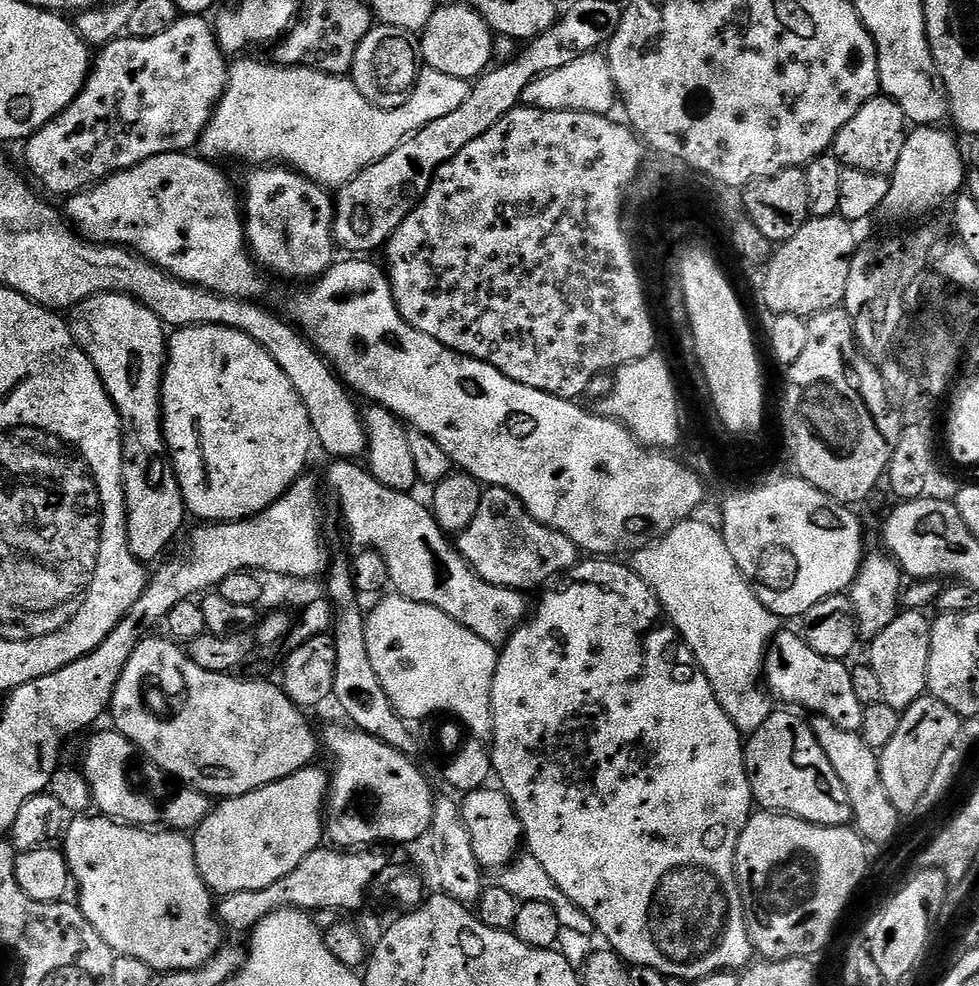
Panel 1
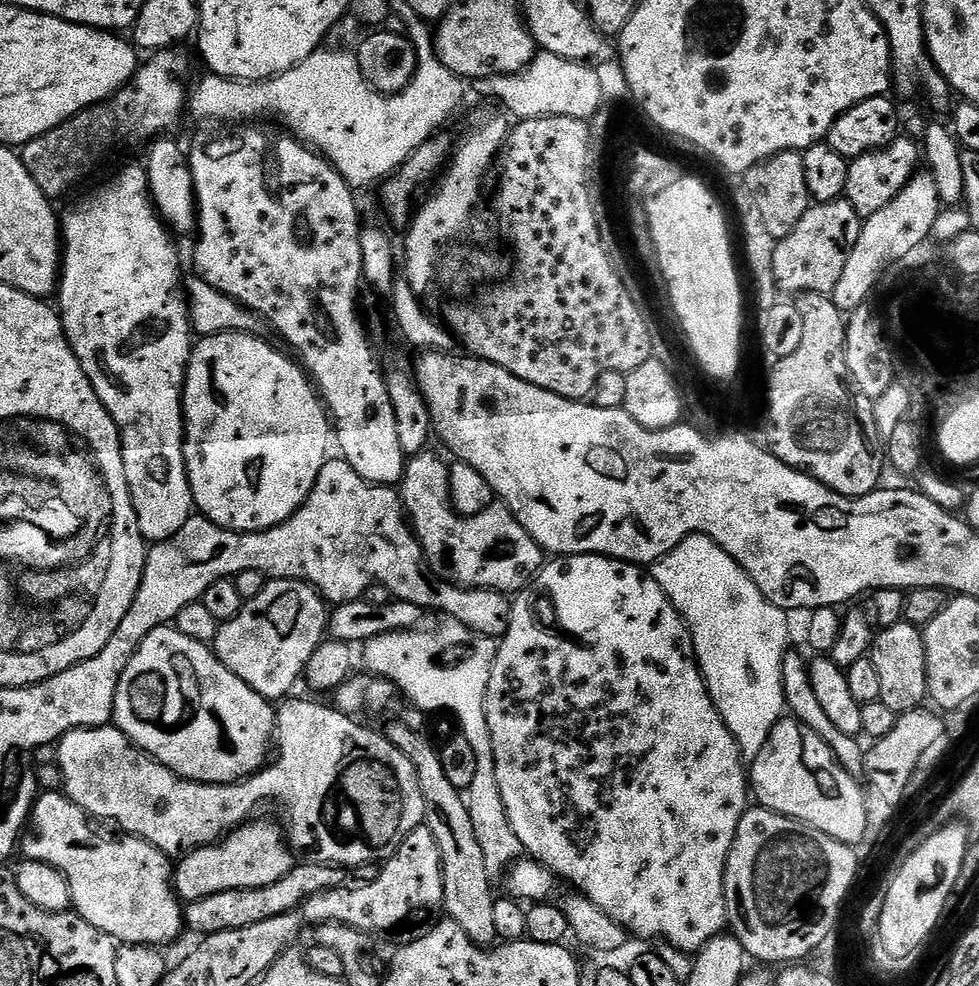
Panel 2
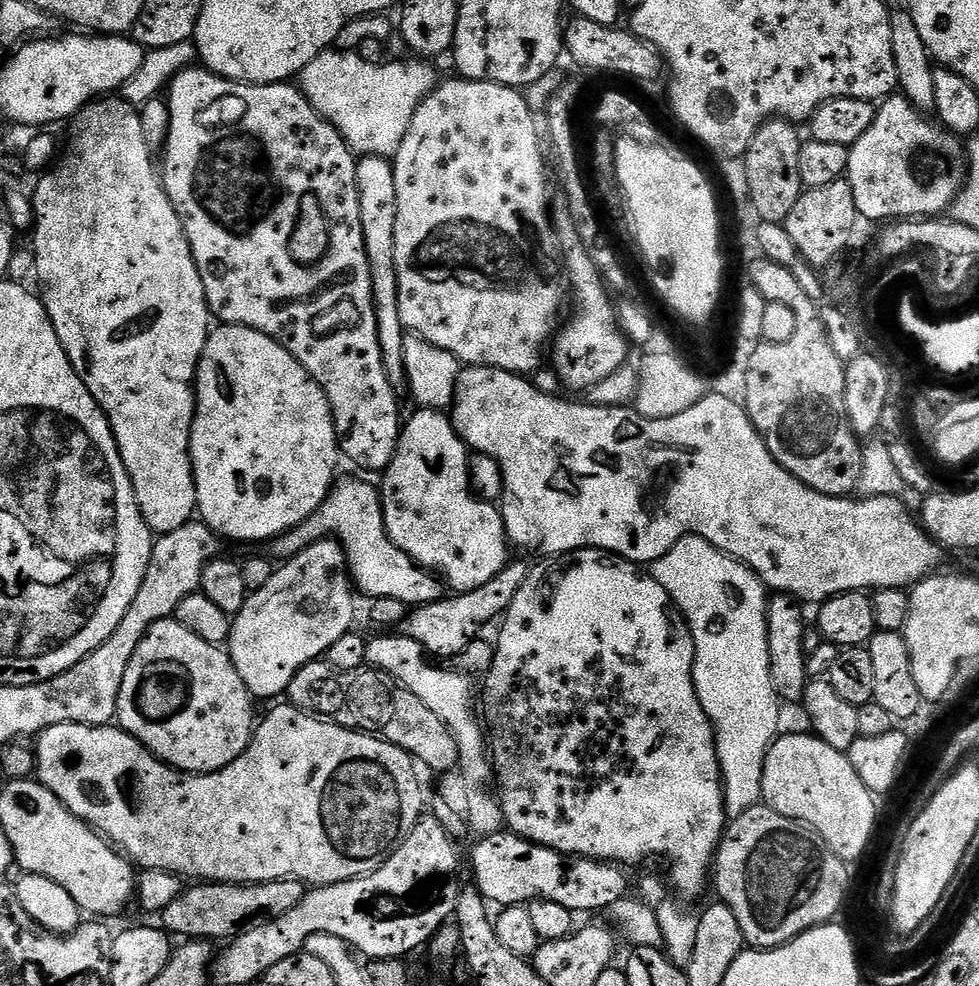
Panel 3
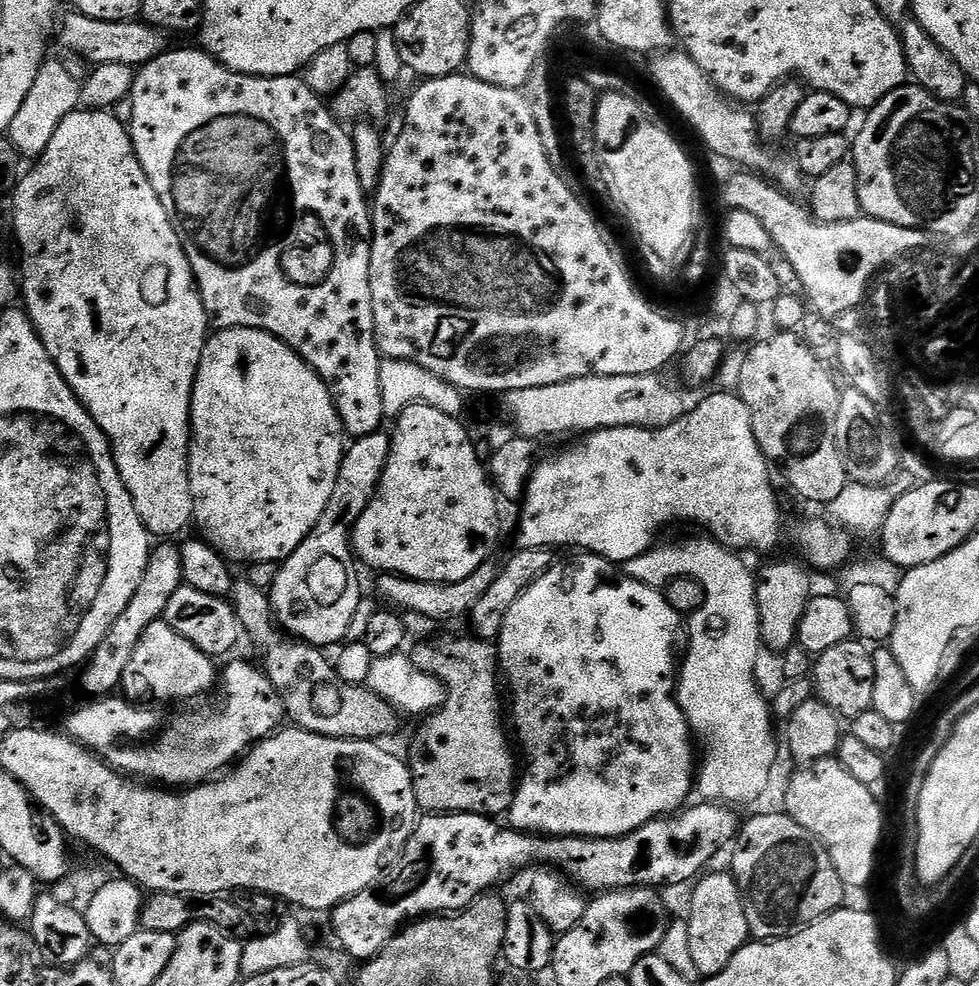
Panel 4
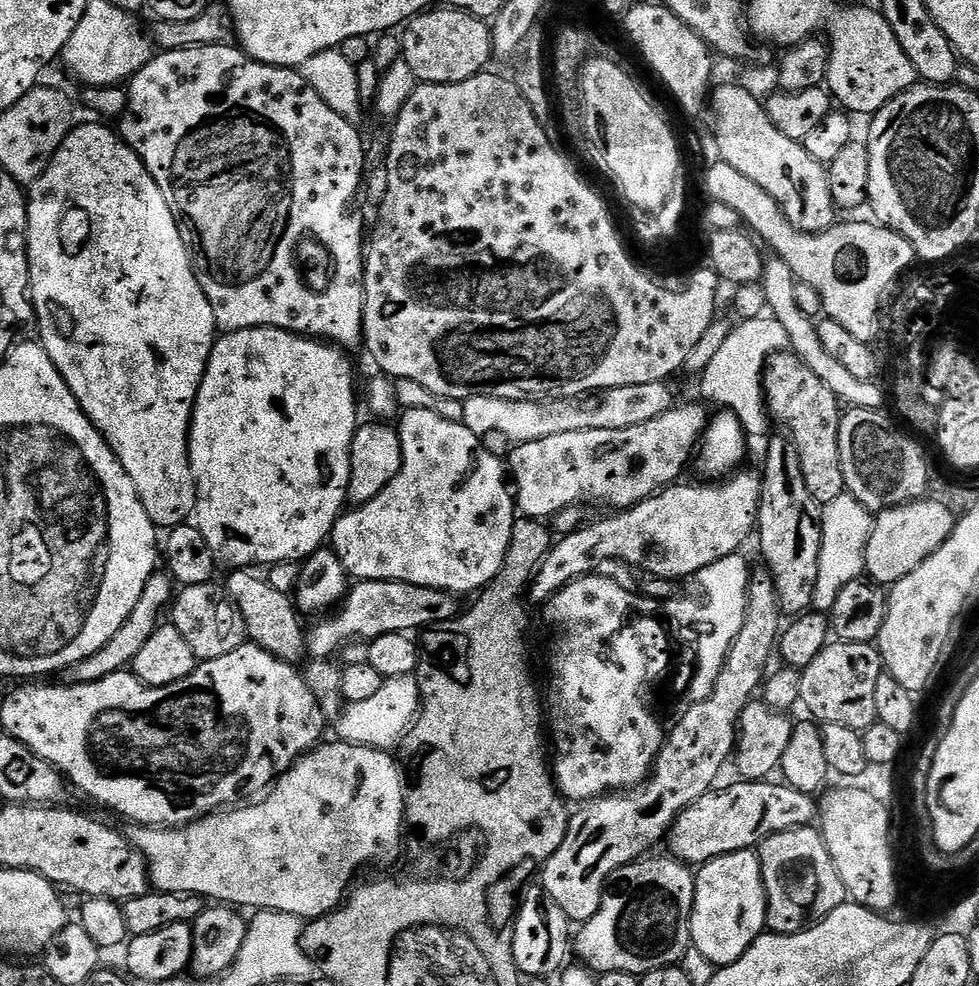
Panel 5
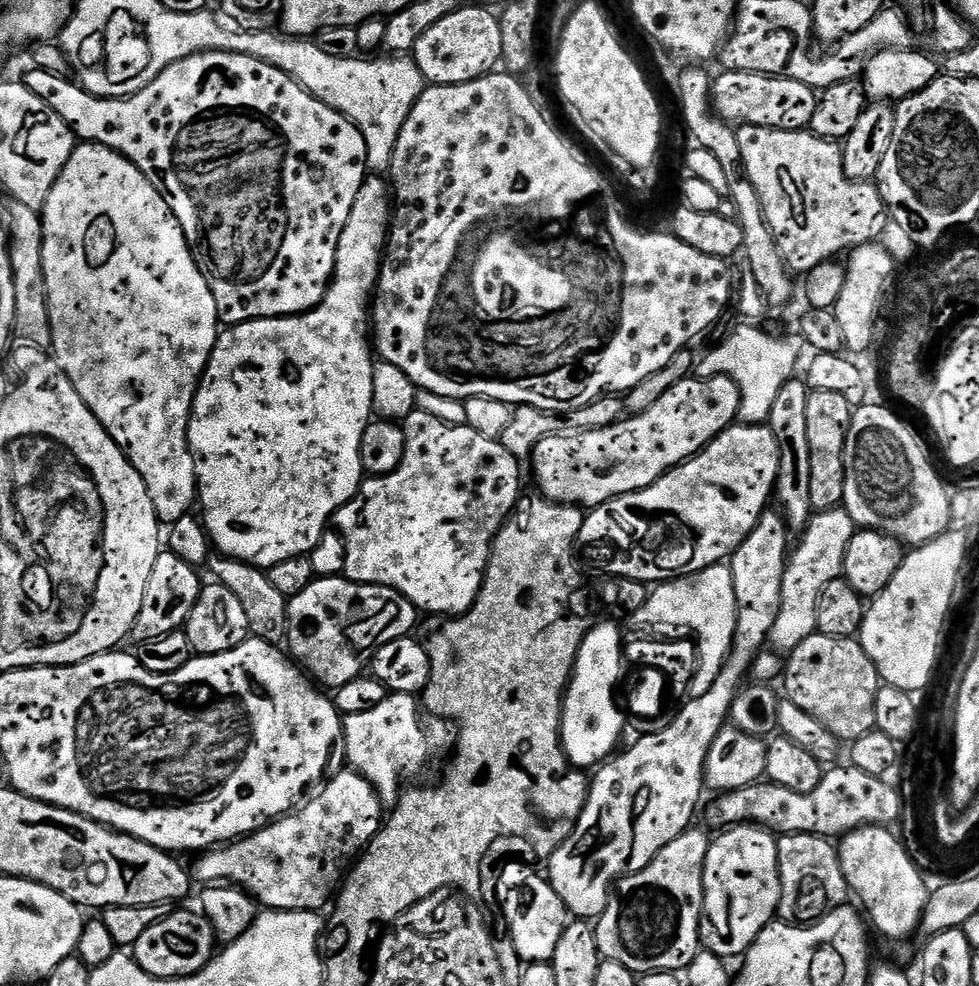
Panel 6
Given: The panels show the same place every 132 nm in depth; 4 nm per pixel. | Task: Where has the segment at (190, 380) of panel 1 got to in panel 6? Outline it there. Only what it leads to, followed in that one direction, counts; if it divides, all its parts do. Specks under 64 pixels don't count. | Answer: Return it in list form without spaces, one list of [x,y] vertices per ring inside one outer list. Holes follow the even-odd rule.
[[[372,174],[365,179],[362,190],[358,190],[358,198],[354,198],[354,210],[350,210],[350,222],[346,222],[346,230],[342,230],[342,238],[338,238],[338,254],[336,270],[332,274],[332,283],[324,301],[311,312],[302,312],[299,316],[279,316],[278,318],[262,318],[241,324],[225,327],[216,337],[216,345],[208,359],[208,365],[196,397],[192,403],[192,413],[188,423],[188,449],[196,463],[196,482],[198,485],[198,504],[204,507],[202,523],[208,531],[212,547],[217,553],[232,560],[241,560],[255,568],[273,568],[278,562],[286,562],[286,558],[306,556],[315,553],[320,539],[324,536],[324,527],[329,527],[336,512],[346,502],[350,502],[360,491],[360,485],[366,473],[362,466],[362,436],[366,434],[368,425],[374,419],[372,403],[374,402],[374,348],[370,343],[370,305],[374,300],[376,282],[380,279],[380,265],[384,258],[384,250],[388,243],[390,221],[394,211],[394,200],[390,188],[384,184],[379,175]]]

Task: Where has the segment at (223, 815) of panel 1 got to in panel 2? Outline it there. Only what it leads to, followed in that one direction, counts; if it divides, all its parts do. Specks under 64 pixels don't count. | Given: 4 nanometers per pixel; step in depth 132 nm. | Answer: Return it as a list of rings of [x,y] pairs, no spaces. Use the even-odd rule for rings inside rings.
[[[253,818],[247,824],[233,828],[223,840],[207,844],[192,852],[185,852],[175,861],[172,886],[181,901],[193,904],[210,894],[226,890],[274,886],[278,878],[286,878],[294,866],[294,853],[286,839],[286,832],[272,820]]]

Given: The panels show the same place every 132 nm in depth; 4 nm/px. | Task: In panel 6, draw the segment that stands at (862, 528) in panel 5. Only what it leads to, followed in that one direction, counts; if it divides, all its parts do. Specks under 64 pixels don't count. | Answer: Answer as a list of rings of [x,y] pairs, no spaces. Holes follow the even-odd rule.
[[[843,507],[816,512],[803,531],[802,544],[791,553],[783,574],[782,606],[779,622],[770,637],[773,647],[780,652],[791,652],[818,629],[818,604],[825,588],[843,575],[846,548],[856,533],[856,525]]]

